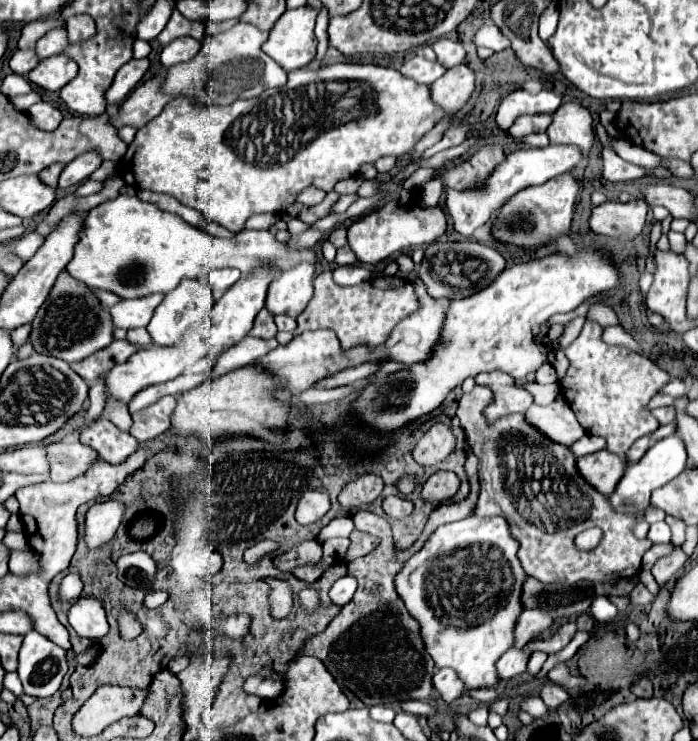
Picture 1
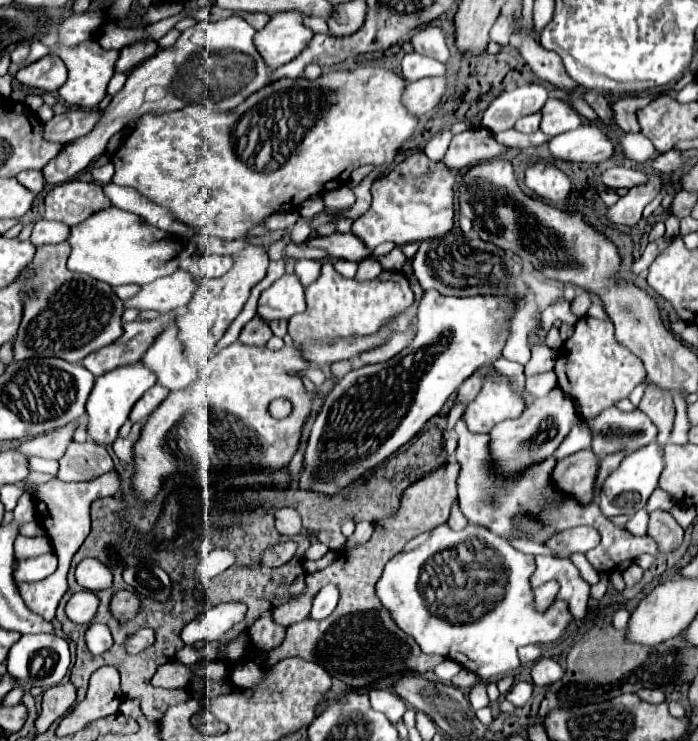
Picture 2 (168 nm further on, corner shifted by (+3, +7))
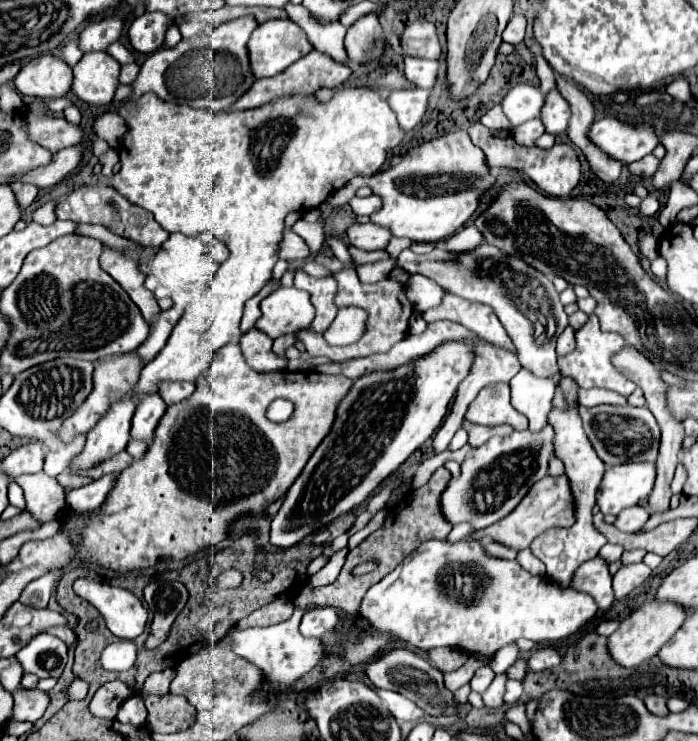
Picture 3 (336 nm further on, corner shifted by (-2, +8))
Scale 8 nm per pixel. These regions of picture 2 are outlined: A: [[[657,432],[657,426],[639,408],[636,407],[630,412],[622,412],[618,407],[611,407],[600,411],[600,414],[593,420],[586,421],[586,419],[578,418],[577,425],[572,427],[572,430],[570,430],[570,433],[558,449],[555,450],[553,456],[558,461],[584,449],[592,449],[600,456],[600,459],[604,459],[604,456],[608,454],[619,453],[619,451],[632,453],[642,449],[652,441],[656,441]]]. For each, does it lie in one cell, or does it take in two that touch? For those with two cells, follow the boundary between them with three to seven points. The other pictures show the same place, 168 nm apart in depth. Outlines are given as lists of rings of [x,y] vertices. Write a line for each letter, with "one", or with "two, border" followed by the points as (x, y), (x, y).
A: two, border (578, 422), (585, 423), (590, 429), (592, 434), (591, 448)

